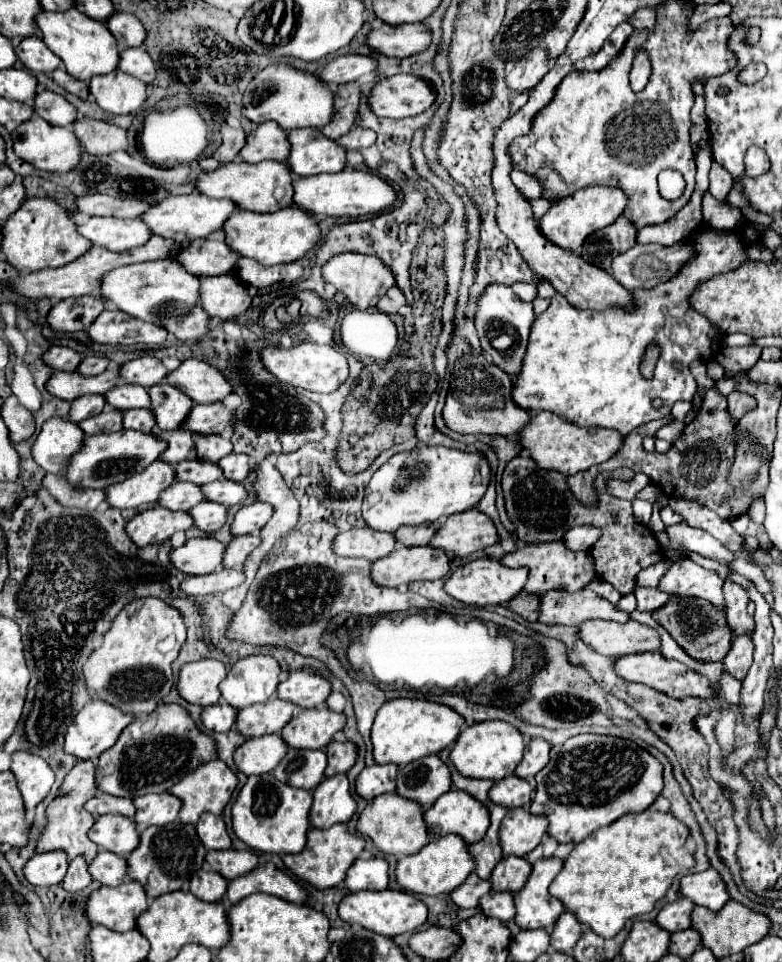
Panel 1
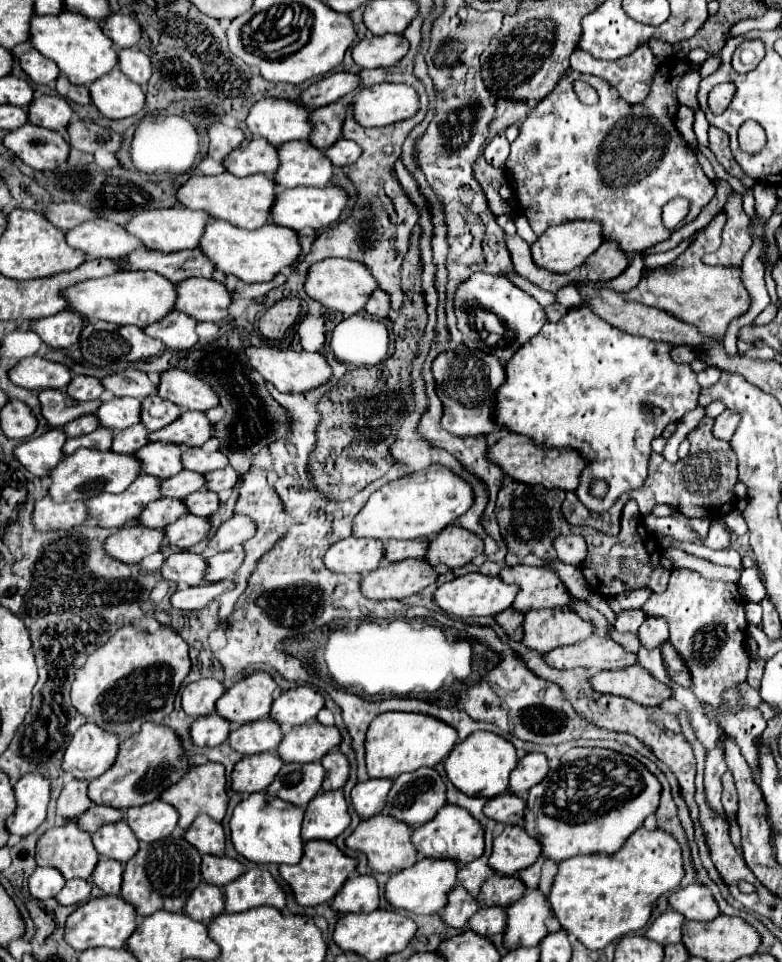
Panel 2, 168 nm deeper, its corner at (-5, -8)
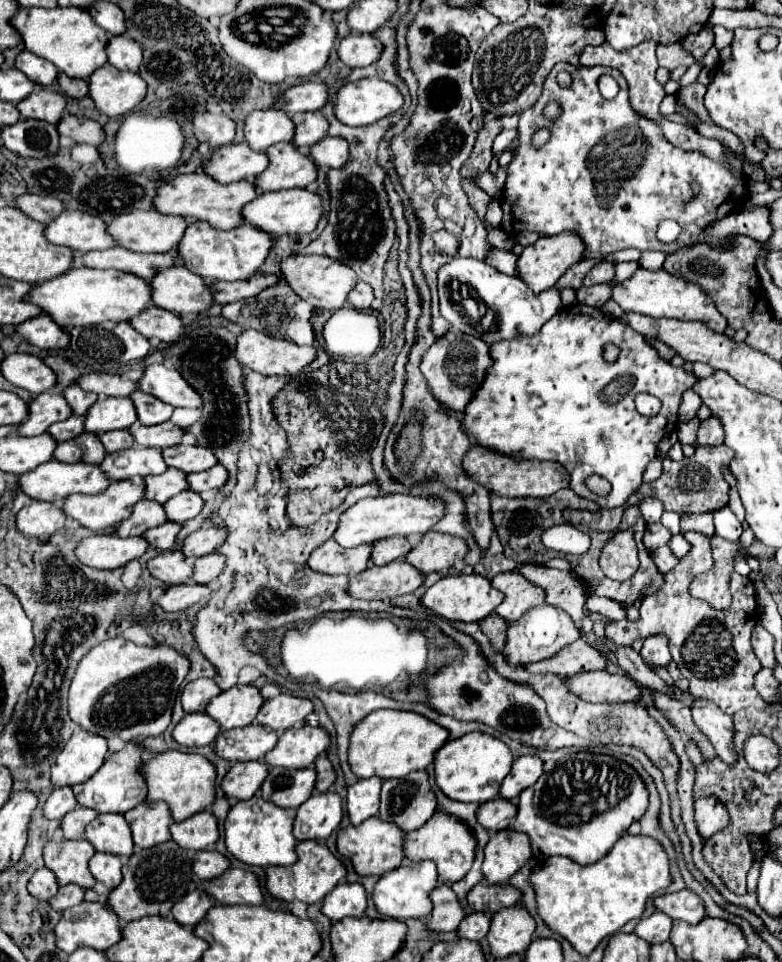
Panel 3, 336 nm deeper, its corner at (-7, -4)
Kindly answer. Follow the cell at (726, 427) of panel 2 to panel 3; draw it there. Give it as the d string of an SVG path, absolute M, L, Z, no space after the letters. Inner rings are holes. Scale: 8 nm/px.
M708 417L706 421L700 423L700 429L698 429L698 439L696 439L698 445L706 445L706 447L712 447L712 445L722 445L724 443L724 433L722 433L722 423L716 419L716 417Z

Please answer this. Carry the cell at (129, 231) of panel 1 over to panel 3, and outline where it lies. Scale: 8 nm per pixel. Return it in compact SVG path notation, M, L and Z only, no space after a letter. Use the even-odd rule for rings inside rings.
M64 209L44 227L44 237L54 245L64 245L82 253L110 249L114 245L114 239L106 237L106 223L102 219L70 209Z

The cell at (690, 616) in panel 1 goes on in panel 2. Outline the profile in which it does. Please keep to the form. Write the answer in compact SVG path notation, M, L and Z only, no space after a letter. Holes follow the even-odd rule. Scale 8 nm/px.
M670 641L662 643L662 655L664 655L664 663L666 663L670 679L682 687L690 687L692 675L690 675L688 667L684 667L684 659L680 657L680 653L674 649L674 645Z

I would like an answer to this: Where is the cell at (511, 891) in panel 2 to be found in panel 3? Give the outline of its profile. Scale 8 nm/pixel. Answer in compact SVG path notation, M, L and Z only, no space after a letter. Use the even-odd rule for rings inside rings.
M478 883L466 897L472 911L494 915L504 907L512 907L520 901L522 893L510 885L488 885Z

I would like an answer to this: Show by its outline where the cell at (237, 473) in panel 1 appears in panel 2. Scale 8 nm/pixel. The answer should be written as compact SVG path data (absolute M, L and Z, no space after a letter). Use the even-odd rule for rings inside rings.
M224 467L220 471L206 473L204 477L206 477L206 489L210 489L214 493L220 493L224 489L232 489L240 479L240 475L232 467Z

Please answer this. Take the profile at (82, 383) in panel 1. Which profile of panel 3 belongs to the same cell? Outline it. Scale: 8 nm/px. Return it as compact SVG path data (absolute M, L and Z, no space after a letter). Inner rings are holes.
M42 393L30 405L28 419L18 427L18 435L32 437L42 435L52 423L66 421L70 417L70 407L60 393Z

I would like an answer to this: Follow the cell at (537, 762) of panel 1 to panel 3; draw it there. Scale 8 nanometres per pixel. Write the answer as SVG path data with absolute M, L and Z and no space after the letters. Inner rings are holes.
M534 755L518 757L512 765L510 777L506 777L506 781L502 781L500 797L512 801L514 797L520 795L520 791L534 785L540 775L542 775L542 761L538 757L534 757Z

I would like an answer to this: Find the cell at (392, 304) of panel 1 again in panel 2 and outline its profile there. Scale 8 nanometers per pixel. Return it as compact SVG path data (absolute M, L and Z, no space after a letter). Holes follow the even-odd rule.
M376 289L376 293L372 293L368 305L366 305L366 313L374 315L374 317L380 317L380 319L386 319L388 313L390 313L392 305L390 305L390 295L384 293L382 289Z

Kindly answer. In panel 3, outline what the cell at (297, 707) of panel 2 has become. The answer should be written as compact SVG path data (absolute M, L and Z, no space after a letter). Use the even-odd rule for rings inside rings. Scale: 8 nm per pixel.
M278 695L266 705L262 705L256 721L262 727L270 727L274 731L286 731L290 727L302 727L308 713L312 713L312 701L300 699L294 695Z

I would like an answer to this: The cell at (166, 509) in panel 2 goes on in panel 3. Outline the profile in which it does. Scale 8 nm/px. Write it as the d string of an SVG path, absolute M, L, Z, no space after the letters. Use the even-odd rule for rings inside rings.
M140 499L132 507L130 517L116 525L114 535L116 537L136 537L136 535L142 535L146 529L158 527L162 523L166 523L166 515L164 515L162 505L158 505L156 501Z

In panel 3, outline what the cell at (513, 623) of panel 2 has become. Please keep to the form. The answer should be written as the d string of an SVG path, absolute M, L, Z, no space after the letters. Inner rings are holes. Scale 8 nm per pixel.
M492 613L490 617L486 617L482 623L480 623L480 629L482 633L490 639L494 651L502 651L504 649L504 641L506 641L506 627L508 623L502 621L502 617L498 617L496 613Z

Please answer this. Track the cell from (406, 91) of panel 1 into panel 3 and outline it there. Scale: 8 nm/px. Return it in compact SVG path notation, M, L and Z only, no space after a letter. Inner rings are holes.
M370 77L348 81L338 89L334 99L334 115L344 125L362 127L396 113L402 103L404 99L394 85L378 77Z

